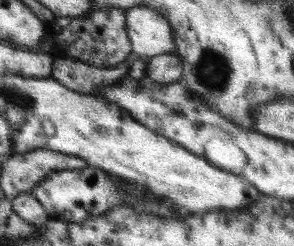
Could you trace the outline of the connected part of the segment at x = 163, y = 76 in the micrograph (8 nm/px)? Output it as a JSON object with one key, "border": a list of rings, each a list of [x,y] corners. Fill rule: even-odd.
{"border":[[[177,52],[169,54],[158,54],[151,57],[146,63],[144,70],[128,70],[125,77],[134,81],[143,80],[145,76],[151,81],[159,84],[169,84],[179,82],[183,72],[183,63]]]}

